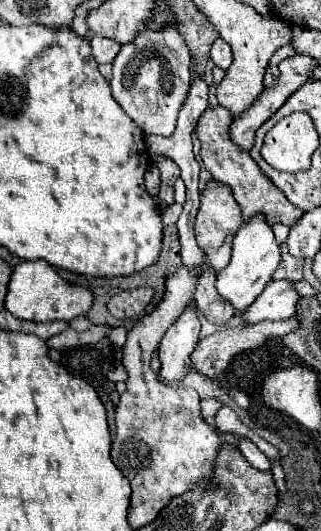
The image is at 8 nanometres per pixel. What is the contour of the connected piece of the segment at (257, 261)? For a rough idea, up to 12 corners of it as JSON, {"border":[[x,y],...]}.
{"border":[[263,215],[243,221],[217,291],[247,309],[281,249]]}

